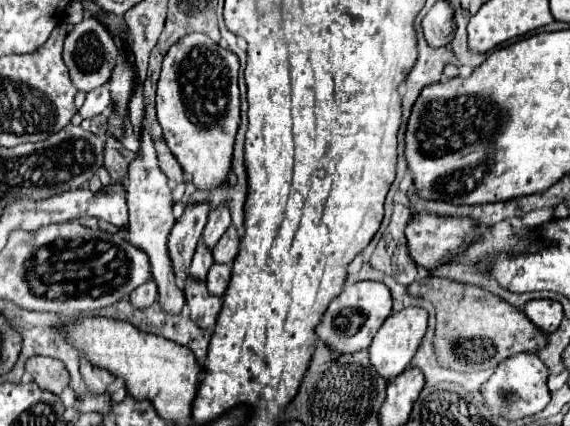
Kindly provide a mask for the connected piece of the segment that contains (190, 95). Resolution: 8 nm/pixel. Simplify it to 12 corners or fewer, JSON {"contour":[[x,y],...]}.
{"contour":[[203,33],[163,59],[157,119],[201,191],[241,123],[237,55]]}

